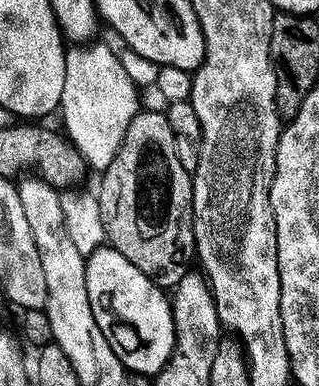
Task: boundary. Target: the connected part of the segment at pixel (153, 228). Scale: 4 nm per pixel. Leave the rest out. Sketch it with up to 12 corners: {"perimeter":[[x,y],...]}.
{"perimeter":[[139,111],[97,196],[110,248],[164,291],[188,280],[195,183]]}

